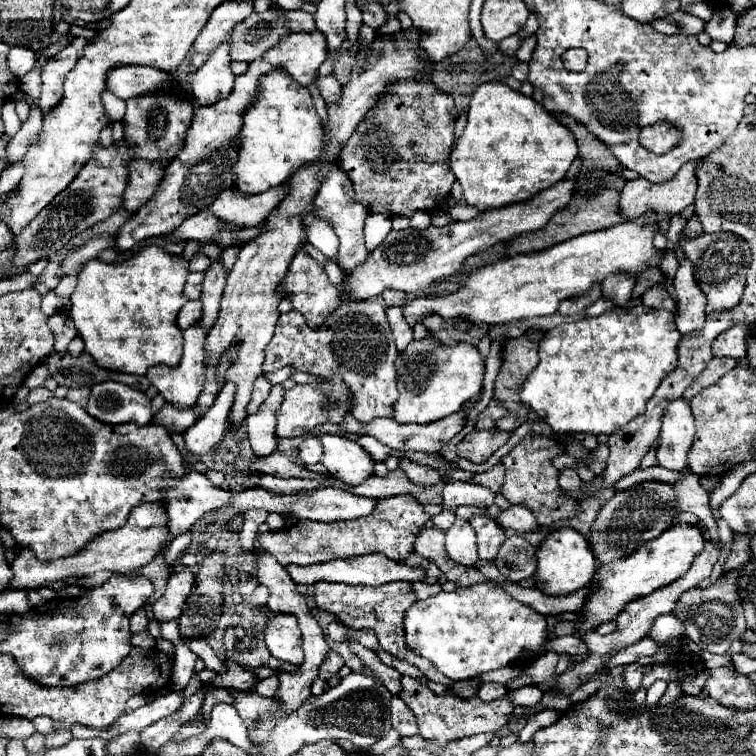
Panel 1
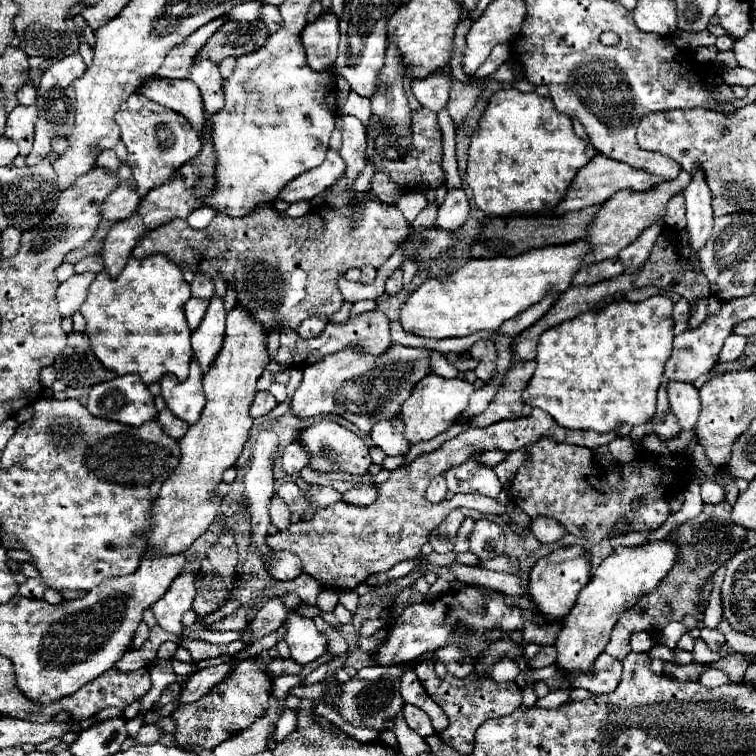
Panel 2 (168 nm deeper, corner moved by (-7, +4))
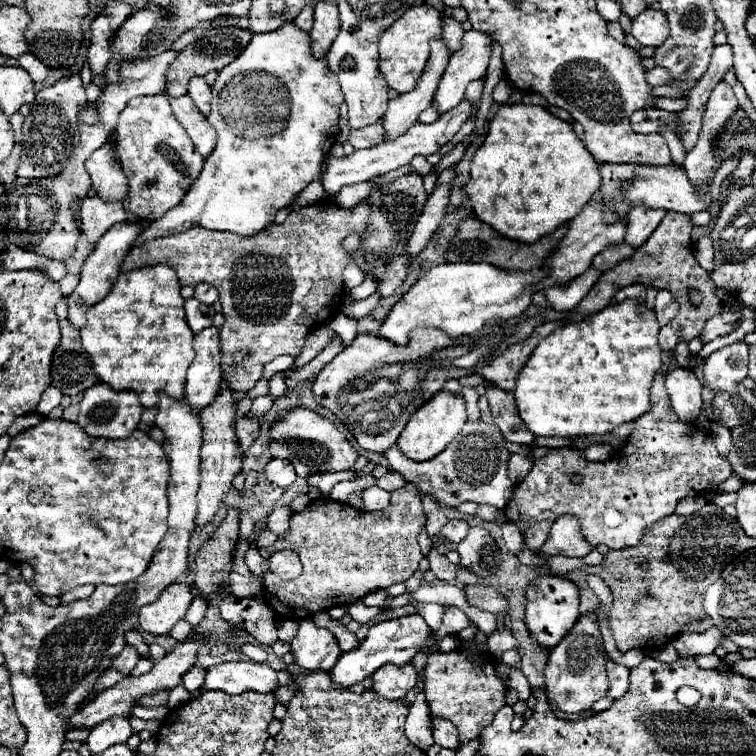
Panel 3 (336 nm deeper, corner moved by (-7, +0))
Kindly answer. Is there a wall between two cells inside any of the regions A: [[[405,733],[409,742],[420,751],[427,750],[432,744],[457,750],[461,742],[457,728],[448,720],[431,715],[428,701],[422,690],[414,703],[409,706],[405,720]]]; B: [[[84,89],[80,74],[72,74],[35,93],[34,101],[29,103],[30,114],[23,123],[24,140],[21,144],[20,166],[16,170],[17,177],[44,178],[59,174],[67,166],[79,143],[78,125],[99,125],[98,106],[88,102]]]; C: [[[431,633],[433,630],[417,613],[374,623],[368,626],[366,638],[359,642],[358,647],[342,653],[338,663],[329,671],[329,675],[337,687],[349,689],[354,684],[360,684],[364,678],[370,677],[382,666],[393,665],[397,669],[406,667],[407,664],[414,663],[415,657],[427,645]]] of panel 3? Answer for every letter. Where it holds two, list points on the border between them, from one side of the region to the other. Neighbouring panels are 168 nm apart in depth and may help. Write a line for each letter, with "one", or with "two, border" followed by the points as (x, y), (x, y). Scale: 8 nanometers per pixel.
A: two, border (431, 715), (432, 738), (435, 742)
B: two, border (87, 101), (76, 113), (76, 119), (80, 123)
C: one

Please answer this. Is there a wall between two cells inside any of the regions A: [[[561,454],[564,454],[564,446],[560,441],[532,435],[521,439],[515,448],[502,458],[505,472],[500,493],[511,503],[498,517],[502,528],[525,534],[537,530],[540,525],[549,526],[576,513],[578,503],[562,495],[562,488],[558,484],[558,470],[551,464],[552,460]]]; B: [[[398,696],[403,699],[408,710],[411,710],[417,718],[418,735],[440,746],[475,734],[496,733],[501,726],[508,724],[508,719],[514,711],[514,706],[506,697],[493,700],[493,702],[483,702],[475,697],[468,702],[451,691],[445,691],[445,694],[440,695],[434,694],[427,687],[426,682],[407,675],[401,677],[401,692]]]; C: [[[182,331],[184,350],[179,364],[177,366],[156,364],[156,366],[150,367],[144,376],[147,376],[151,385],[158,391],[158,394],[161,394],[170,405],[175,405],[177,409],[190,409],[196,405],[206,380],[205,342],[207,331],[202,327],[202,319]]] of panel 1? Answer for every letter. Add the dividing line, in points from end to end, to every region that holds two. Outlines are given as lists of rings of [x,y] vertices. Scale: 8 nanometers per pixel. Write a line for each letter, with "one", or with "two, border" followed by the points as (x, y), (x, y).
A: two, border (511, 504), (524, 505), (540, 524)
B: one
C: one

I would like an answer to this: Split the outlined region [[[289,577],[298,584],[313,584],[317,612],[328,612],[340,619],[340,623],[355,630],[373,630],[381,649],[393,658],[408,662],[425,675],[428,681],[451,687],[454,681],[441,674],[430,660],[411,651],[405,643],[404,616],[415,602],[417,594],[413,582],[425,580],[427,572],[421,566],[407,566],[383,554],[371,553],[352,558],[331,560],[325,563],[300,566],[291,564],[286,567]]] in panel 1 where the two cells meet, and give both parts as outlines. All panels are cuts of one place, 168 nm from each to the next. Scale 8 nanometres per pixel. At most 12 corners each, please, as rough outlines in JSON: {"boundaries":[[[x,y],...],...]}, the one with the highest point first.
{"boundaries":[[[371,553],[286,567],[298,584],[425,580],[421,566]],[[313,583],[317,612],[373,630],[381,649],[428,681],[451,687],[405,643],[413,583]]]}

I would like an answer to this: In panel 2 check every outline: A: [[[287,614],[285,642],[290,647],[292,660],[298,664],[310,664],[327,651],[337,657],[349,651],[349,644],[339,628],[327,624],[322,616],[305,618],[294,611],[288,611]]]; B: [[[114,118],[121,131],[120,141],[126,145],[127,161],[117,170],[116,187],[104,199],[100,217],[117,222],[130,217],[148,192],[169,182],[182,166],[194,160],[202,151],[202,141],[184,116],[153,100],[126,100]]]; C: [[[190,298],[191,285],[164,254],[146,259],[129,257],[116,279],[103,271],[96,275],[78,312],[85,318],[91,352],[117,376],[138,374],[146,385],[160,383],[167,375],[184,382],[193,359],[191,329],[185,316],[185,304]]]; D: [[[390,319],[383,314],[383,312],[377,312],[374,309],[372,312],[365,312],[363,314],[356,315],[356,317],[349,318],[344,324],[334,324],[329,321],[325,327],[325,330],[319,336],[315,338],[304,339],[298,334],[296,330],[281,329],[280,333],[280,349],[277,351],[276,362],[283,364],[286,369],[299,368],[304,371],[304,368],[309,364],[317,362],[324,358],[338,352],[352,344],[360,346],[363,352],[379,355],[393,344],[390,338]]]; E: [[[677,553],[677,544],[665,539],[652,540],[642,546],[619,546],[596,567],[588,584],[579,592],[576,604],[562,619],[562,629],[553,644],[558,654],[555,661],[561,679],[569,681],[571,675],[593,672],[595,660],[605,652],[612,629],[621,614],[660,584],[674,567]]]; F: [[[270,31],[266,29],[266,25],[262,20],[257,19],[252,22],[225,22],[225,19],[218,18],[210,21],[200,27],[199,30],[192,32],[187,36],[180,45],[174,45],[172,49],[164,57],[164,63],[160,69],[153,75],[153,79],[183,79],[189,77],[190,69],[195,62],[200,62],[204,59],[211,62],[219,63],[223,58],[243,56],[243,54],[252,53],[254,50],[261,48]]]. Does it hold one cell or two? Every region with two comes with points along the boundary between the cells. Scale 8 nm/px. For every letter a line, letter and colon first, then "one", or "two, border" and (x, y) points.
A: two, border (312, 618), (316, 627), (325, 638), (327, 650)
B: two, border (124, 163), (130, 171), (134, 189), (141, 198)
C: one
D: one
E: one
F: two, border (225, 22), (201, 46), (194, 57), (195, 61)

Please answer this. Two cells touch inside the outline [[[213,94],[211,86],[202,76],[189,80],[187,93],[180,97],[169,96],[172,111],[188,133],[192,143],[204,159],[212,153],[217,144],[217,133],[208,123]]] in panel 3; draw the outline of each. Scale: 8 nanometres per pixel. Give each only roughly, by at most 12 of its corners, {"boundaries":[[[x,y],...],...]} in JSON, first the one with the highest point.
{"boundaries":[[[202,76],[189,80],[187,94],[208,116],[213,97],[211,86]],[[169,96],[172,111],[204,159],[217,133],[192,97]]]}

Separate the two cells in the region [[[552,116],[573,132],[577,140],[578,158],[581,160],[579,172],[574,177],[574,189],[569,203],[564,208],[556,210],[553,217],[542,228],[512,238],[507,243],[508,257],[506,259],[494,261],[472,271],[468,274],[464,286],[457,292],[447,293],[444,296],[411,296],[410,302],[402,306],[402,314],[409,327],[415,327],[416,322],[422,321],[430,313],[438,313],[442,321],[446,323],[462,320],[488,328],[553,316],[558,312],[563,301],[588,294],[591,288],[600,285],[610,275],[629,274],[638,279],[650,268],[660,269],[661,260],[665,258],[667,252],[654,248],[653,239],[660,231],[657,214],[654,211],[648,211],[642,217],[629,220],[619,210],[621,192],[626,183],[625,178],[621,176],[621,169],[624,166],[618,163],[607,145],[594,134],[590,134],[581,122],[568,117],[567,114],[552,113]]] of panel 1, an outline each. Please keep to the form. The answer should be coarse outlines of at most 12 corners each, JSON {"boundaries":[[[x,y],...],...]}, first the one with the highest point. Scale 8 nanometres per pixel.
{"boundaries":[[[552,113],[577,140],[573,193],[545,226],[512,238],[508,257],[626,221],[624,166],[601,139]],[[657,214],[494,261],[430,313],[488,328],[553,316],[610,275],[660,269]]]}

